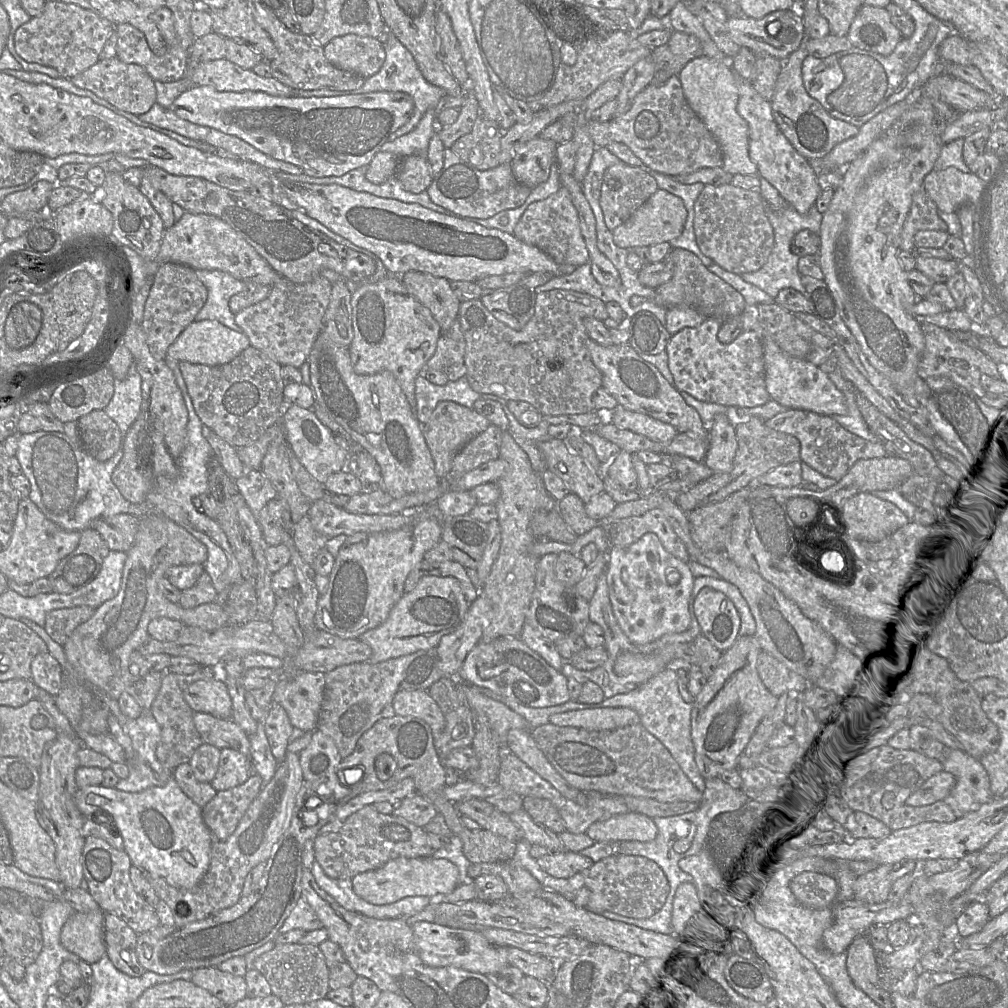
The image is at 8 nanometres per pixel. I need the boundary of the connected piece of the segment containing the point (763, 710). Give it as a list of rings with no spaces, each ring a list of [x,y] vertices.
[[[739,636],[734,644],[722,653],[720,664],[701,692],[695,697],[691,711],[691,737],[695,748],[695,762],[704,779],[719,777],[726,771],[737,769],[738,759],[744,752],[757,726],[777,705],[773,695],[762,682],[757,670],[757,658],[761,652],[753,636]]]

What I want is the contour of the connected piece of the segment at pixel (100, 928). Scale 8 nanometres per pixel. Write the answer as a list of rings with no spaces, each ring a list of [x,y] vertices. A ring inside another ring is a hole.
[[[101,908],[90,912],[75,911],[61,929],[62,946],[88,964],[97,962],[106,953],[104,915]]]

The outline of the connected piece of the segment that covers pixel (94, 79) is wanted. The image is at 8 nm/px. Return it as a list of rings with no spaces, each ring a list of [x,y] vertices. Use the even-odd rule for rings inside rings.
[[[117,57],[99,60],[70,80],[75,86],[91,91],[120,110],[136,116],[148,112],[156,103],[154,80],[148,72],[140,65],[123,63]]]

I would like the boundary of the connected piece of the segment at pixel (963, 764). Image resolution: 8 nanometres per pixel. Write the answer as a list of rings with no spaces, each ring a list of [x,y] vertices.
[[[947,748],[942,765],[955,778],[955,785],[943,800],[958,816],[977,810],[994,798],[988,774],[979,759],[963,750]]]

